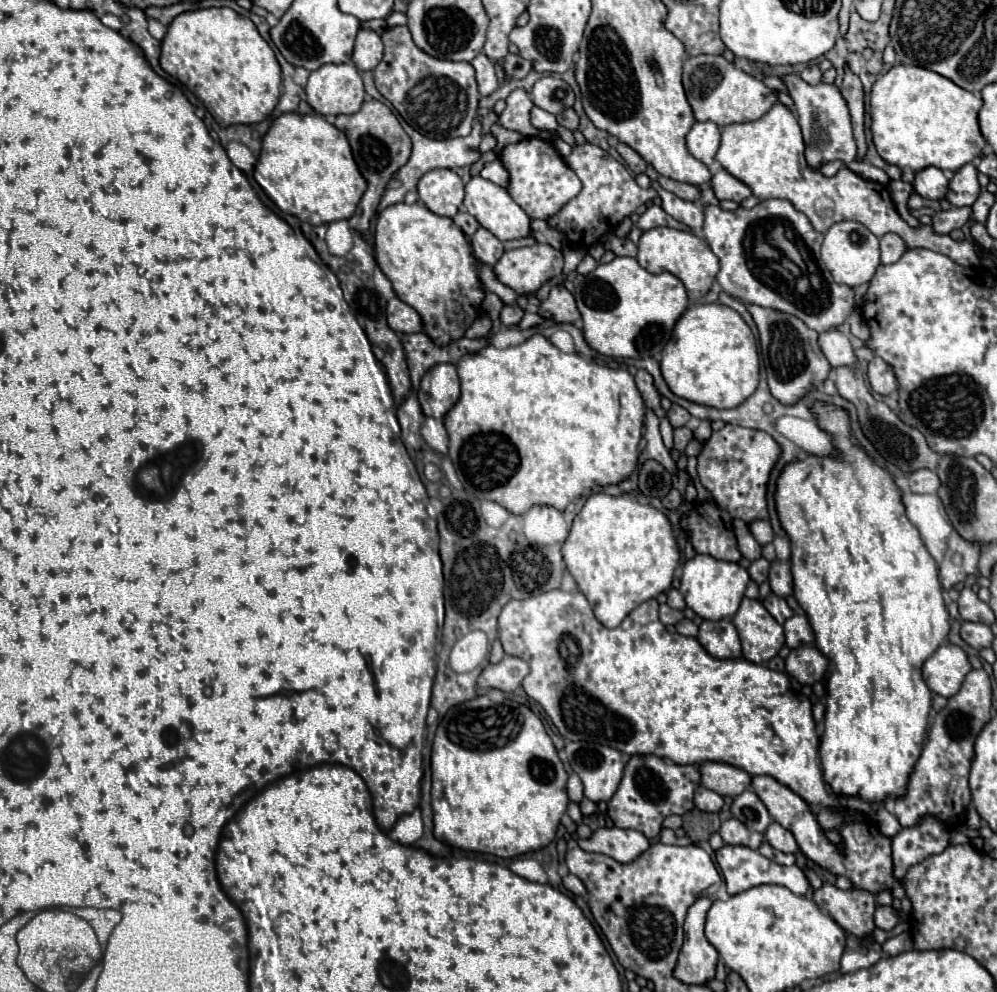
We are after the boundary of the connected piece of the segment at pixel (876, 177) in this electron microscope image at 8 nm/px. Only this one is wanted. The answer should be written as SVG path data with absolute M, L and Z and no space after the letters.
M786 75L784 77L786 85L788 85L788 91L790 91L790 97L794 99L794 105L796 105L796 113L798 113L798 123L802 127L802 133L804 133L804 143L806 143L806 159L808 163L818 169L818 165L822 163L828 163L828 161L834 161L834 159L840 159L846 163L848 169L856 171L860 177L868 179L868 181L876 181L876 183L882 183L882 185L888 185L888 175L866 163L866 161L860 161L858 159L858 149L856 149L856 141L852 137L852 125L850 125L850 113L848 113L848 107L846 107L846 101L844 97L840 95L840 91L834 87L834 85L826 85L826 83L818 83L818 85L808 85L804 83L800 77L796 75Z

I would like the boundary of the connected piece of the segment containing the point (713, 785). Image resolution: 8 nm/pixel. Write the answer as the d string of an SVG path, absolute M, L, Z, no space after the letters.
M708 761L702 763L698 769L702 775L702 783L722 797L738 797L752 783L752 777L746 771L726 763Z

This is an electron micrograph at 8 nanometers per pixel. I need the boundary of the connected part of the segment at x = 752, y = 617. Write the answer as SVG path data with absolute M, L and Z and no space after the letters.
M742 599L734 615L734 627L742 641L744 659L756 665L768 663L784 645L782 625L776 623L758 599Z

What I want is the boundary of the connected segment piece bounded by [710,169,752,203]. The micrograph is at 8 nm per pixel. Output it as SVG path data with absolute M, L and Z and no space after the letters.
M720 169L718 173L712 175L710 185L712 185L712 189L714 189L718 201L730 199L730 201L740 203L742 199L746 199L746 197L752 195L750 189L748 189L742 181L738 181L736 177L732 177L732 175L730 175L728 171L724 171L724 169Z

